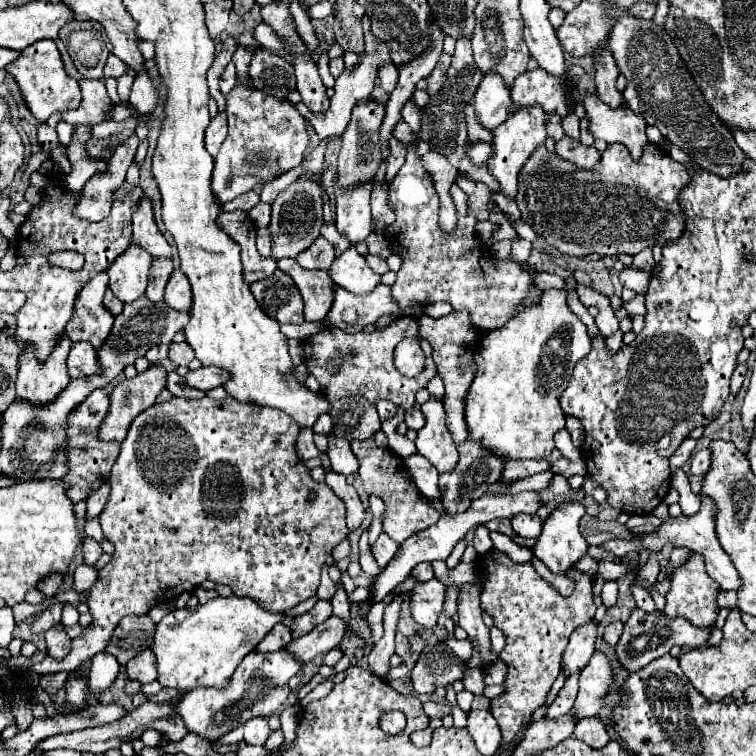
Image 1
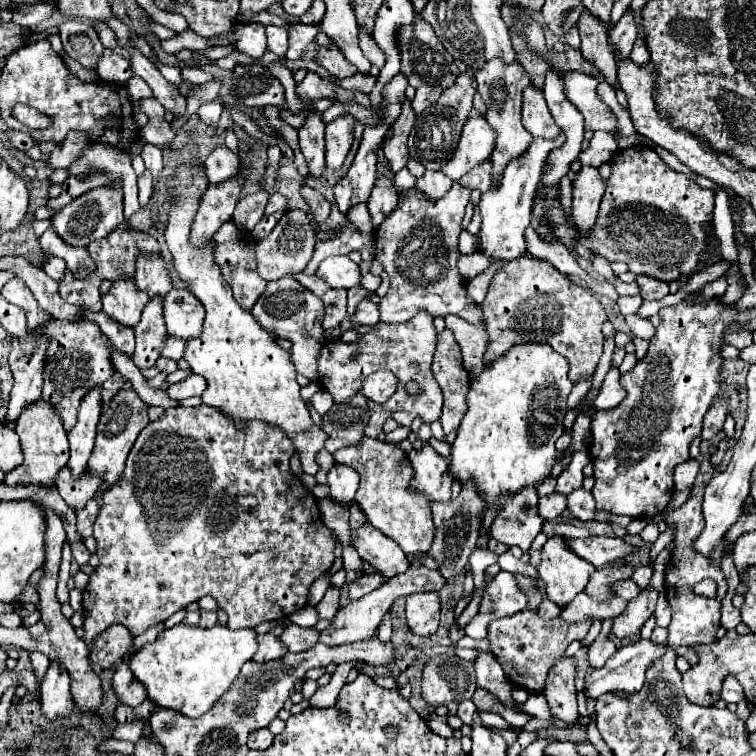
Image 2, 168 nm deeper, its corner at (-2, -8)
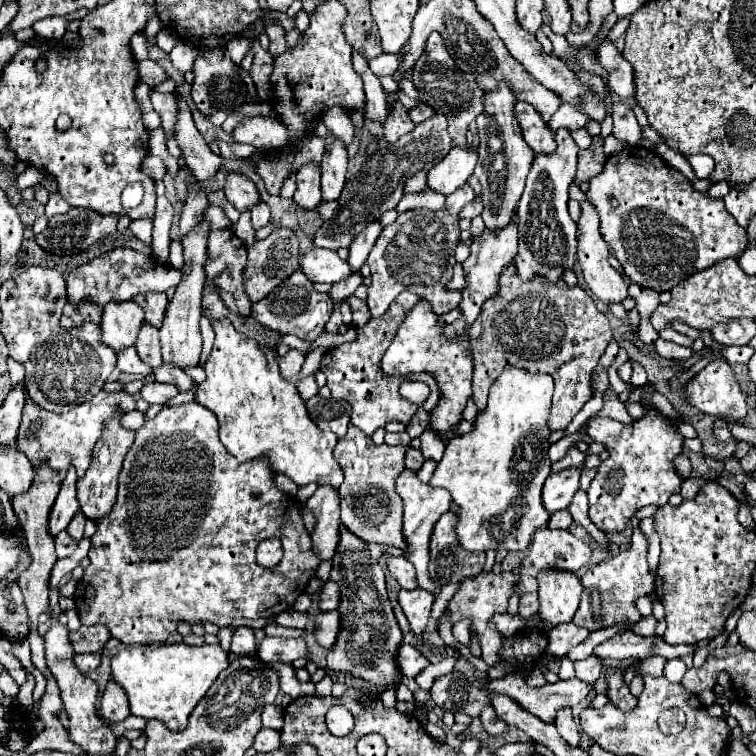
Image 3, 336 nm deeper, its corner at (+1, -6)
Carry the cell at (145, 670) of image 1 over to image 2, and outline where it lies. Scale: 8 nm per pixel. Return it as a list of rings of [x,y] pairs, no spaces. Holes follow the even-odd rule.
[[[122,661],[120,665],[116,665],[114,689],[118,699],[130,707],[136,707],[146,699],[146,687],[134,677],[134,673],[130,673],[128,661]]]

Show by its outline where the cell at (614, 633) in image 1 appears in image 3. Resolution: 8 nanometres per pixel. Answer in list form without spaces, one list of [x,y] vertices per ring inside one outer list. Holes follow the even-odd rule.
[[[591,655],[585,661],[577,661],[575,663],[575,677],[581,679],[581,681],[585,681],[585,683],[589,683],[589,685],[595,685],[595,681],[601,675],[601,669],[603,667],[599,663],[599,657]]]

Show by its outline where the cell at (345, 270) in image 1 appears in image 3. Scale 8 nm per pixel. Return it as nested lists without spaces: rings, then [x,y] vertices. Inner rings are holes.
[[[311,247],[301,255],[301,271],[313,283],[337,283],[351,275],[347,261],[333,249]]]

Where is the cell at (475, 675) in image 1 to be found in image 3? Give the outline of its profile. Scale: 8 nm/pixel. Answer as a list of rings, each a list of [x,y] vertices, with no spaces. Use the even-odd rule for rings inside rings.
[[[487,705],[481,713],[481,723],[483,723],[483,729],[489,733],[489,735],[501,735],[505,729],[507,729],[507,723],[503,723],[501,719],[497,719],[495,715],[495,709],[491,705]]]

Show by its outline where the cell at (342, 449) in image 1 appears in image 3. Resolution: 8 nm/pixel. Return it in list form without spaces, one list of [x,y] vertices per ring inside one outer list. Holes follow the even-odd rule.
[[[319,487],[313,497],[309,497],[307,507],[315,515],[311,549],[321,561],[327,561],[333,557],[339,541],[339,493],[331,487]]]

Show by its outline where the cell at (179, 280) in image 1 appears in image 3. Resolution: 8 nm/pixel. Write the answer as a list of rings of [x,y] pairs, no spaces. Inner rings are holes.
[[[203,219],[199,225],[199,231],[191,231],[187,239],[183,241],[183,251],[185,251],[185,267],[183,267],[183,279],[179,287],[175,289],[173,299],[167,305],[167,315],[163,321],[163,327],[159,329],[161,333],[161,355],[163,363],[177,365],[179,369],[187,369],[191,365],[199,363],[201,355],[201,333],[199,333],[199,319],[201,319],[201,293],[203,293],[203,279],[205,279],[204,264],[207,259],[207,235],[209,235],[209,223]]]

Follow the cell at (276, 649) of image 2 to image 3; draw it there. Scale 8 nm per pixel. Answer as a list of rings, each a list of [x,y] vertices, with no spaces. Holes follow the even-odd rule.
[[[239,627],[235,633],[233,633],[233,639],[231,639],[231,651],[233,653],[239,653],[239,655],[245,655],[245,653],[255,653],[255,635],[253,635],[253,629],[249,627]]]

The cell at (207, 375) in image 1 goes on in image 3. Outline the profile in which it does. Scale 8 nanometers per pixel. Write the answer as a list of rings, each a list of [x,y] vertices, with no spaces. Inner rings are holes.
[[[145,383],[141,387],[141,399],[145,399],[147,403],[165,403],[169,399],[173,399],[177,395],[177,387],[175,385],[165,385],[165,383]]]

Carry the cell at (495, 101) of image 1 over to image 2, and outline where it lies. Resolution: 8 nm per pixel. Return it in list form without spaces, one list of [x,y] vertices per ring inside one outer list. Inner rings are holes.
[[[470,117],[462,129],[462,137],[454,151],[454,157],[444,165],[442,173],[458,181],[472,167],[490,157],[490,153],[494,151],[494,141],[494,129],[486,121],[486,117]]]

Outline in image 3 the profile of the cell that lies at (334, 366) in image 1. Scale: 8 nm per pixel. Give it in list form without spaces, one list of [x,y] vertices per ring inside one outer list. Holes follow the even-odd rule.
[[[409,291],[399,293],[397,299],[391,303],[389,311],[383,317],[371,319],[365,327],[359,329],[357,341],[343,343],[343,345],[339,345],[339,347],[335,347],[335,349],[331,349],[323,355],[321,371],[327,375],[327,387],[331,389],[331,397],[351,403],[351,407],[353,407],[351,423],[367,435],[373,435],[375,429],[385,427],[389,421],[401,421],[401,423],[407,425],[417,409],[431,411],[431,407],[435,407],[435,403],[439,399],[435,379],[431,379],[431,375],[427,375],[427,373],[419,373],[417,379],[427,383],[429,397],[423,401],[423,405],[415,405],[415,403],[407,401],[405,397],[401,397],[401,393],[399,393],[399,385],[409,377],[387,379],[387,375],[383,375],[383,371],[379,371],[379,361],[383,357],[383,351],[387,351],[391,339],[395,337],[395,331],[399,329],[399,323],[403,321],[403,315],[407,315],[407,311],[417,301],[419,301],[419,295],[415,295],[415,293],[409,293]]]

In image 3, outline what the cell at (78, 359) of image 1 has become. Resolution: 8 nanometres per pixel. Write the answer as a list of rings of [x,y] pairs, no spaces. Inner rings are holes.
[[[69,471],[65,481],[61,483],[61,491],[51,507],[49,513],[49,533],[55,537],[59,531],[63,531],[69,521],[79,513],[79,501],[77,501],[77,489],[75,489],[75,473]]]

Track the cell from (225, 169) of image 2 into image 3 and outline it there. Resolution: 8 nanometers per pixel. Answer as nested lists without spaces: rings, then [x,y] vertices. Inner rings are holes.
[[[229,173],[227,175],[227,183],[223,187],[223,193],[227,197],[227,201],[237,209],[237,211],[247,211],[253,209],[261,197],[257,187],[243,175],[239,173]]]

